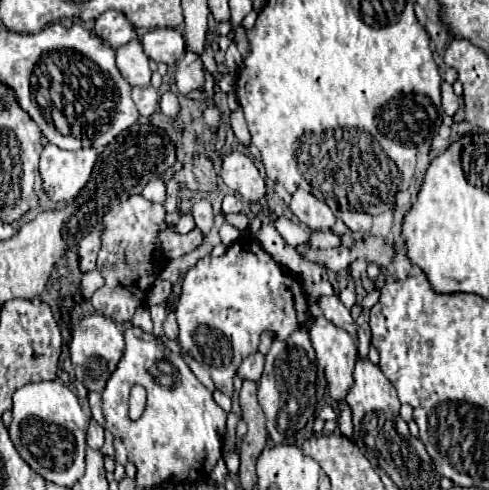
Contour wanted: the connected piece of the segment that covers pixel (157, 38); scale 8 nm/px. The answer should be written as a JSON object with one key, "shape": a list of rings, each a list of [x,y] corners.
{"shape":[[[153,29],[141,37],[143,51],[155,63],[177,63],[185,55],[185,39],[179,29]]]}

